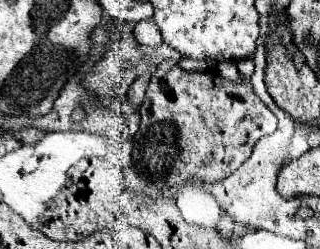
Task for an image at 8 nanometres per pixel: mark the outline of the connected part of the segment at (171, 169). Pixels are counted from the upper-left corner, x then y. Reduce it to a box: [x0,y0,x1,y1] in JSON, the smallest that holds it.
[133,61,277,187]

